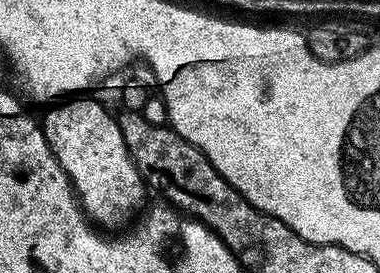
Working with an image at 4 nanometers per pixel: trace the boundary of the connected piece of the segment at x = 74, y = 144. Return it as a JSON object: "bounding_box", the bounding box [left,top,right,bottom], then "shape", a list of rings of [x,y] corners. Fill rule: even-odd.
{"bounding_box":[43,98,147,230],"shape":[[[69,98],[50,107],[53,109],[46,114],[45,120],[43,116],[45,137],[59,166],[69,175],[69,180],[73,183],[73,191],[76,192],[77,199],[81,202],[81,208],[90,221],[102,229],[117,228],[113,230],[121,230],[126,227],[125,220],[132,221],[138,215],[142,205],[146,203],[144,200],[147,185],[144,176],[135,166],[135,162],[127,150],[125,139],[117,125],[117,116],[109,113],[99,101],[85,99],[89,98]]]}

